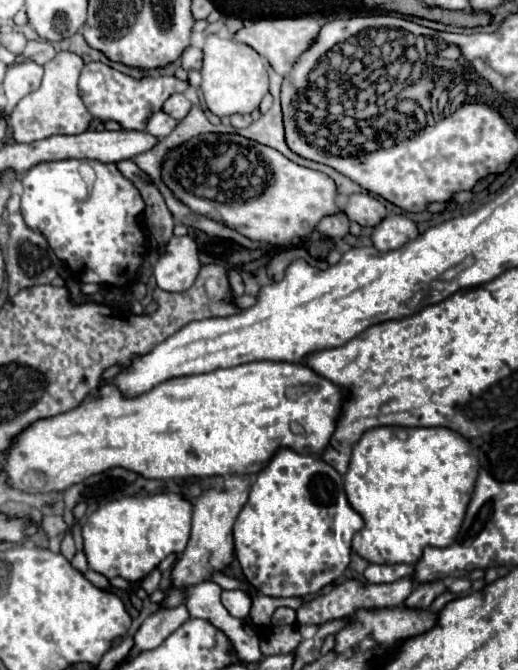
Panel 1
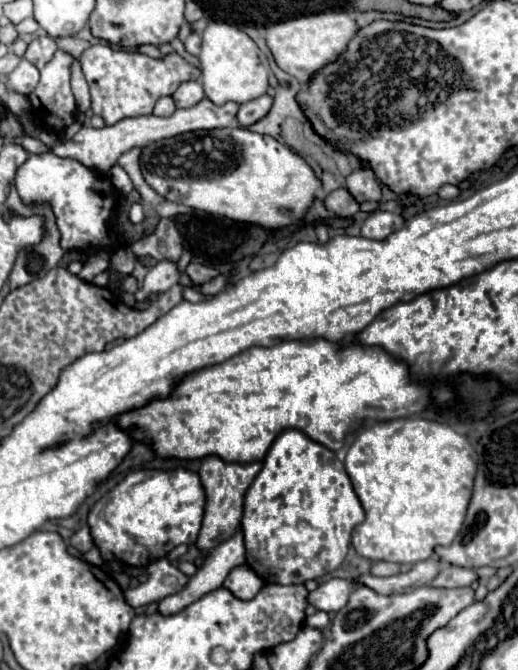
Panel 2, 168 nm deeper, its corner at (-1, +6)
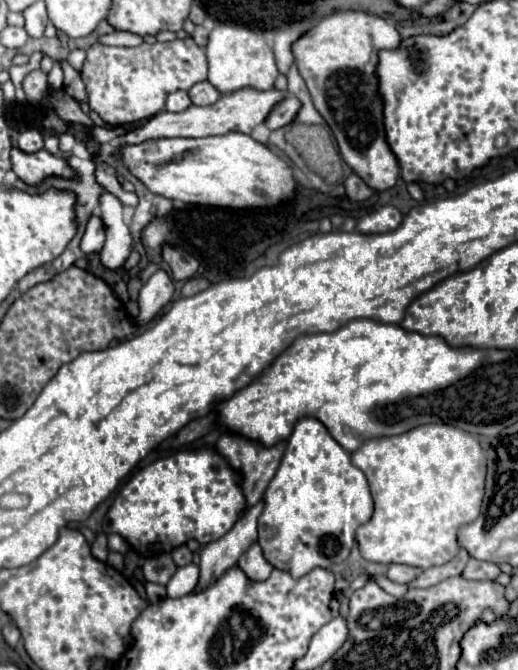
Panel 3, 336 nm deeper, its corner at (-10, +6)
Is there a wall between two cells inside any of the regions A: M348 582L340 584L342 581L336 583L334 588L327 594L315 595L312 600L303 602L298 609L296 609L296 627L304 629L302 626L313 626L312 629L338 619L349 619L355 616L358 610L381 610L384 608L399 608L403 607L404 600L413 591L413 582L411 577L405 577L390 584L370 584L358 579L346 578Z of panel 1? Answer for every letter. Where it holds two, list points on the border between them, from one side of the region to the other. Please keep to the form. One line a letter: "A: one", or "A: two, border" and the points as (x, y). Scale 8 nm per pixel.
A: one

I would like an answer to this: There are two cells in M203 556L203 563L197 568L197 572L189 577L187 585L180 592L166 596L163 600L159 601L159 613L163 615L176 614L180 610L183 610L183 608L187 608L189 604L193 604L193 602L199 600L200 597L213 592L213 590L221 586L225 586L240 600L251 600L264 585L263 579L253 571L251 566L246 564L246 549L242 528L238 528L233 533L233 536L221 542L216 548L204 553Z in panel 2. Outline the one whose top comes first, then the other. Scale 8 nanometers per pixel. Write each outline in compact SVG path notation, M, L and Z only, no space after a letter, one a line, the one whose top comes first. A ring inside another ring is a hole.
M238 528L233 533L233 536L221 542L216 548L204 553L203 556L203 563L197 568L197 572L189 577L187 585L185 585L180 592L166 596L163 600L159 601L159 613L163 615L176 614L180 612L180 610L183 610L183 608L187 608L189 604L193 604L193 602L199 600L200 597L220 588L224 584L225 578L227 578L229 572L231 572L235 566L246 563L246 549L242 528Z
M244 563L240 566L235 566L229 572L222 586L229 589L240 600L251 600L259 593L263 585L263 579L253 571L251 566Z

